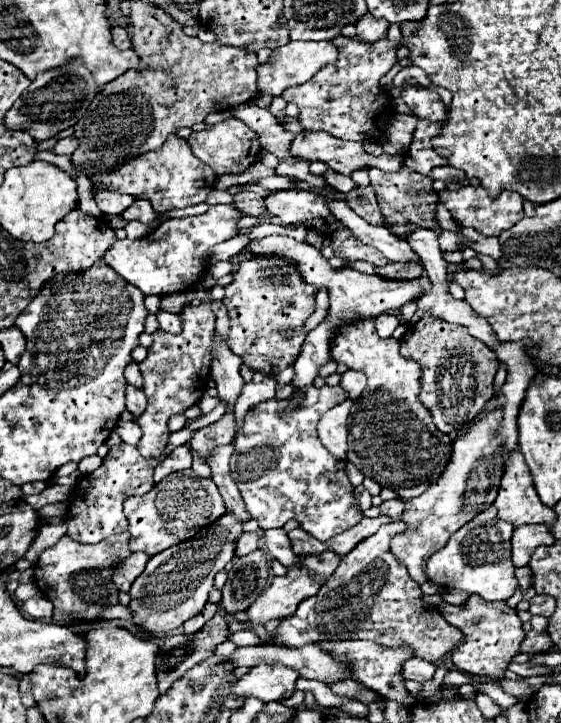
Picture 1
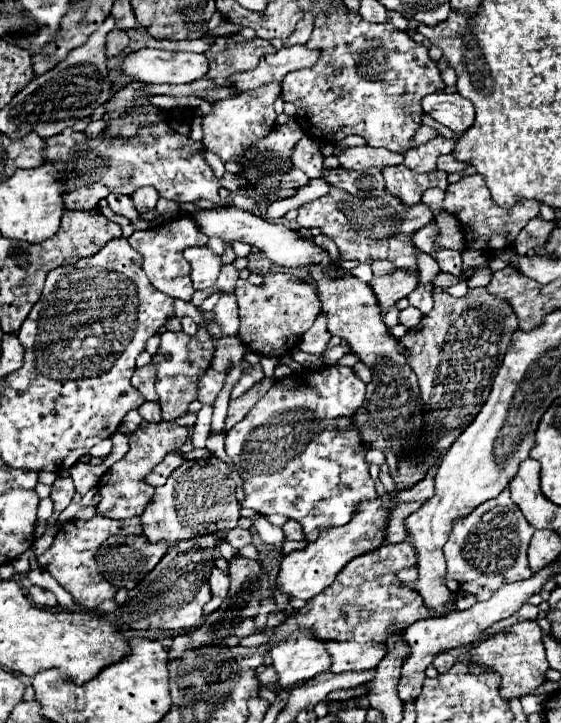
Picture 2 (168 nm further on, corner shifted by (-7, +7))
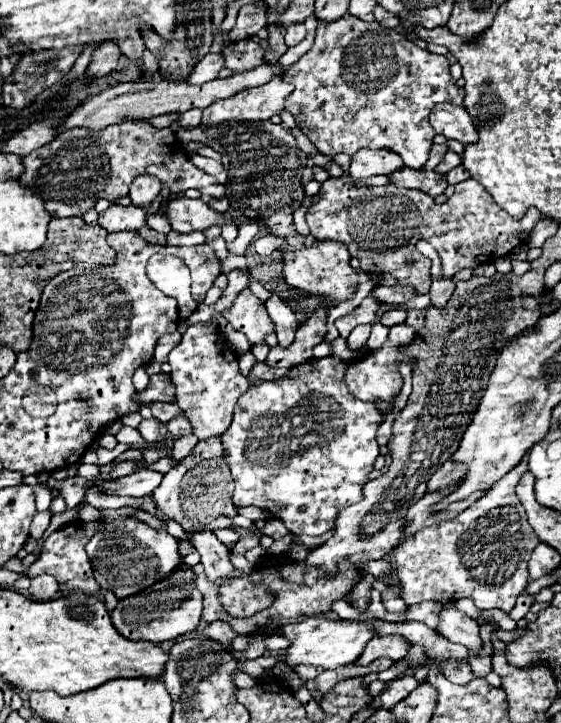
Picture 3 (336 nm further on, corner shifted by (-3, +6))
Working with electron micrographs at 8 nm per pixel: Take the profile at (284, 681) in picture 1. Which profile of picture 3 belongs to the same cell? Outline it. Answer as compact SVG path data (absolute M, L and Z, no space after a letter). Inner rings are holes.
M309 617L301 623L287 625L281 633L291 641L287 649L287 665L315 665L319 669L337 669L341 665L355 663L363 653L367 641L377 635L371 621L347 621L347 619L325 619L325 617Z

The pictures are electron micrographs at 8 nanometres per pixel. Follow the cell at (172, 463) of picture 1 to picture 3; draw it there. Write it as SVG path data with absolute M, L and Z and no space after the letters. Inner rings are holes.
M141 469L133 475L125 475L119 479L107 479L97 485L97 489L105 495L131 495L131 497L143 497L157 489L163 475L151 469Z

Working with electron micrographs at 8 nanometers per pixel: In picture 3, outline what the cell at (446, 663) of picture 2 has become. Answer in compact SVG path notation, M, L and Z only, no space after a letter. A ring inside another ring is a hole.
M443 661L439 665L443 669L443 675L457 685L467 685L473 679L471 665L467 661Z

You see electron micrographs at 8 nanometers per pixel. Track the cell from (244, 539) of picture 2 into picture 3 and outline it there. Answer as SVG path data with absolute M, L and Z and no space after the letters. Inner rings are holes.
M219 529L215 535L217 535L217 539L219 539L223 545L227 545L227 547L233 547L233 545L239 541L239 535L237 535L235 529Z

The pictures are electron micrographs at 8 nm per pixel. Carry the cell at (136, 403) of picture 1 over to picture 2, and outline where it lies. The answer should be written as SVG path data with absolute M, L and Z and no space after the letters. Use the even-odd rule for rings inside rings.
M147 400L143 406L139 406L139 414L147 422L161 422L161 408L157 402Z

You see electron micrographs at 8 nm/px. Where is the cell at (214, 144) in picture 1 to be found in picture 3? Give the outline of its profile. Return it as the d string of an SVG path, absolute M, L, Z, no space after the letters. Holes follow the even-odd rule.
M273 77L267 85L245 89L243 93L235 93L235 97L219 99L203 109L201 127L217 125L229 119L271 119L275 113L281 113L285 109L285 97L291 95L291 89L295 89L291 83L285 83L281 77Z

